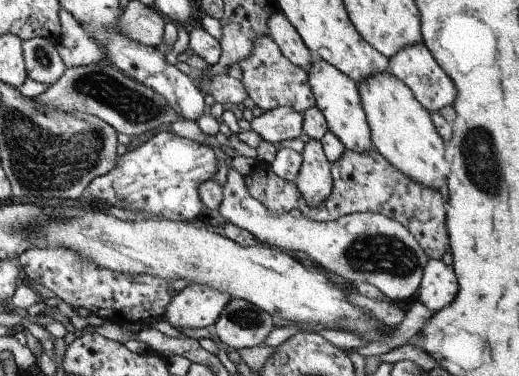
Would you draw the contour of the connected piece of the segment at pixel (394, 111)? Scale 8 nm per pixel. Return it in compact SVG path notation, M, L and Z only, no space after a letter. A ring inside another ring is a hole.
M390 71L368 77L357 87L374 148L395 169L412 177L413 181L445 193L450 167L446 162L444 139L438 134L430 111L418 102L410 87Z

